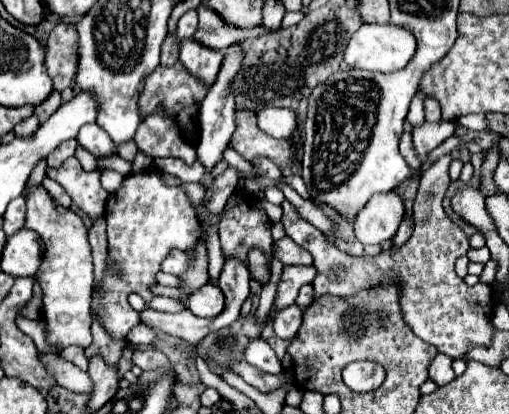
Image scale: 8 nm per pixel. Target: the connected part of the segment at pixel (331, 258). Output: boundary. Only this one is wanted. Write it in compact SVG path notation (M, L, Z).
M451 154L441 156L429 170L421 174L421 184L415 196L413 214L415 214L415 228L407 244L401 248L389 248L377 256L347 256L341 250L337 250L327 238L307 220L299 216L295 206L286 199L283 206L283 226L287 236L311 252L313 266L317 268L317 278L313 282L315 294L313 298L319 298L323 294L335 294L341 298L353 296L359 290L377 286L377 284L389 284L395 282L401 288L401 308L405 322L411 326L411 330L425 342L433 344L439 352L451 356L451 358L463 358L469 348L489 344L491 342L491 314L493 314L493 288L487 284L475 284L467 286L463 278L459 278L455 272L455 262L469 251L469 238L463 234L463 230L453 224L441 202L445 196L445 190L451 182L449 178L449 164Z

